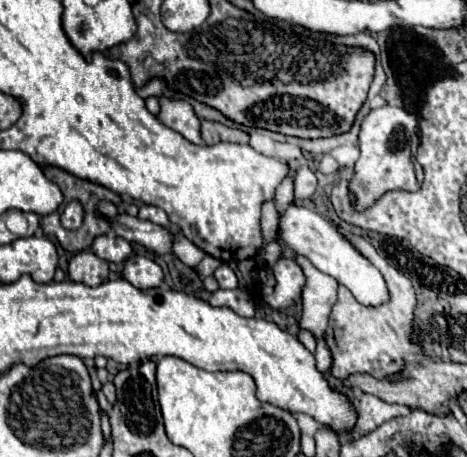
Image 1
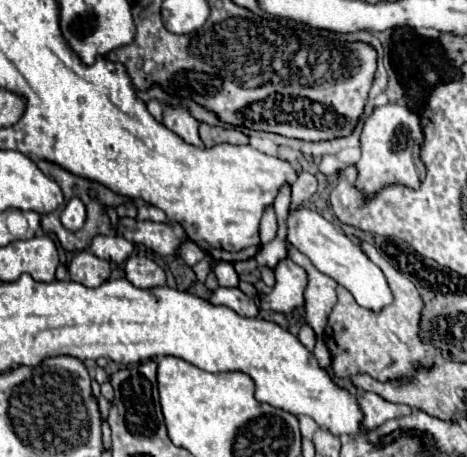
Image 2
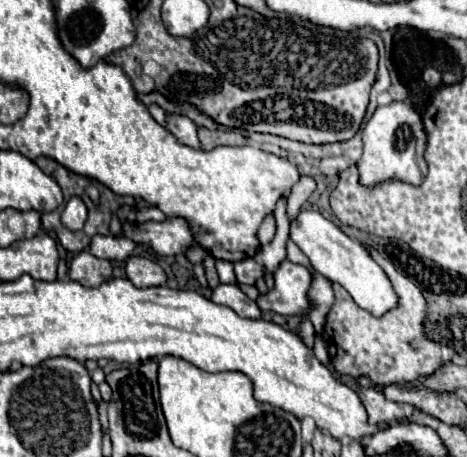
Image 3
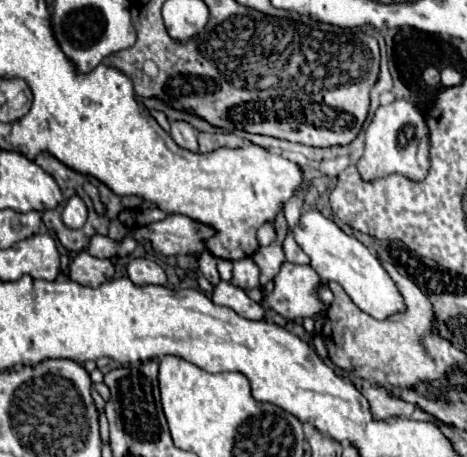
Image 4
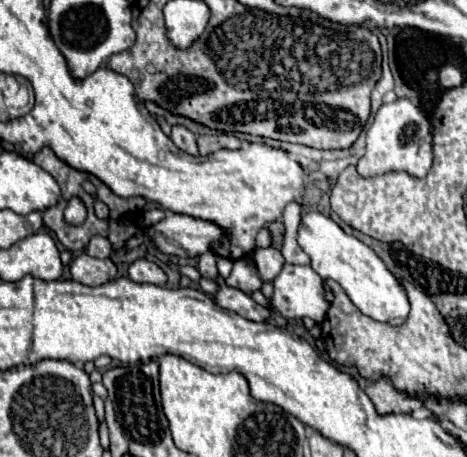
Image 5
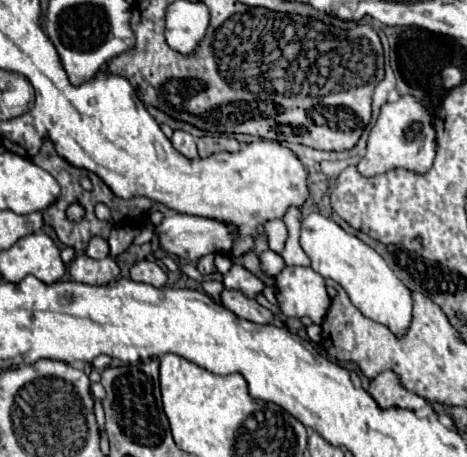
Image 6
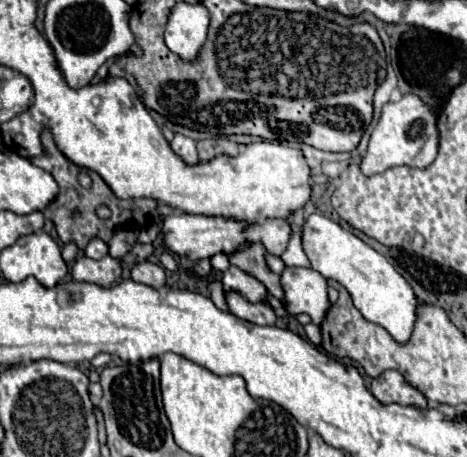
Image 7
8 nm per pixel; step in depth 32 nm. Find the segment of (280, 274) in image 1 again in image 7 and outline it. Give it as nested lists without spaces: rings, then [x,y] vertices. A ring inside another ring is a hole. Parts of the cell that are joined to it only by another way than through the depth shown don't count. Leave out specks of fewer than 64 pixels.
[[[284,268],[280,284],[286,294],[286,310],[290,314],[306,312],[314,324],[320,324],[330,308],[328,284],[312,268]]]

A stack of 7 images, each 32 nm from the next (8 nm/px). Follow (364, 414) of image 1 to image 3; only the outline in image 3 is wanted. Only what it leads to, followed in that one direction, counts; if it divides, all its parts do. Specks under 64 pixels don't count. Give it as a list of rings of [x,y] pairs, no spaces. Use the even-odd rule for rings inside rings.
[[[360,388],[360,398],[366,404],[370,424],[402,420],[402,418],[410,418],[414,414],[414,408],[410,404],[400,404],[400,402],[388,400],[380,390],[374,390],[374,388]]]

